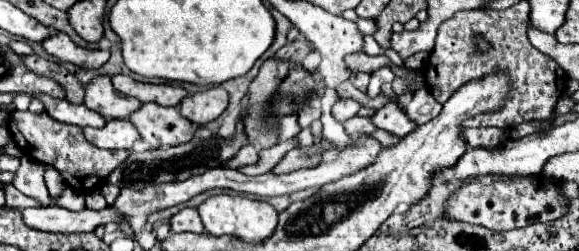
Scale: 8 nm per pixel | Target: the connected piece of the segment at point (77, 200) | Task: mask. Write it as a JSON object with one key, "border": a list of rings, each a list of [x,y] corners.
{"border":[[[66,188],[58,198],[52,200],[52,204],[66,208],[66,210],[82,210],[84,208],[84,194],[72,192],[72,188]]]}

